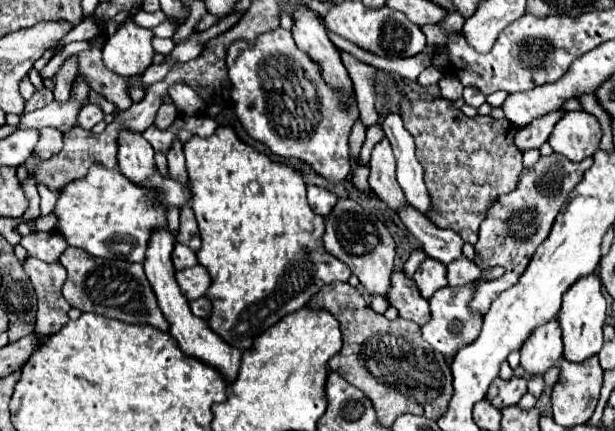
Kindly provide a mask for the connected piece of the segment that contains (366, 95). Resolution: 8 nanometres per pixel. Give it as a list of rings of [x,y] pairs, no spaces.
[[[340,50],[342,64],[346,66],[352,82],[354,82],[354,92],[360,108],[360,120],[368,128],[378,122],[378,112],[376,112],[376,68],[360,62],[352,54]]]

